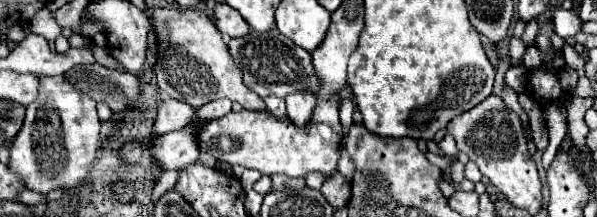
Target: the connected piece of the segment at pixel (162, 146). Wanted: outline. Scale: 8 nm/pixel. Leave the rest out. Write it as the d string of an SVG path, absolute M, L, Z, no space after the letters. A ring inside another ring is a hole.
M193 118L185 128L165 134L163 138L157 138L157 142L151 142L151 154L165 166L165 170L181 170L181 166L187 166L191 162L199 160L199 134L205 126L203 118Z

